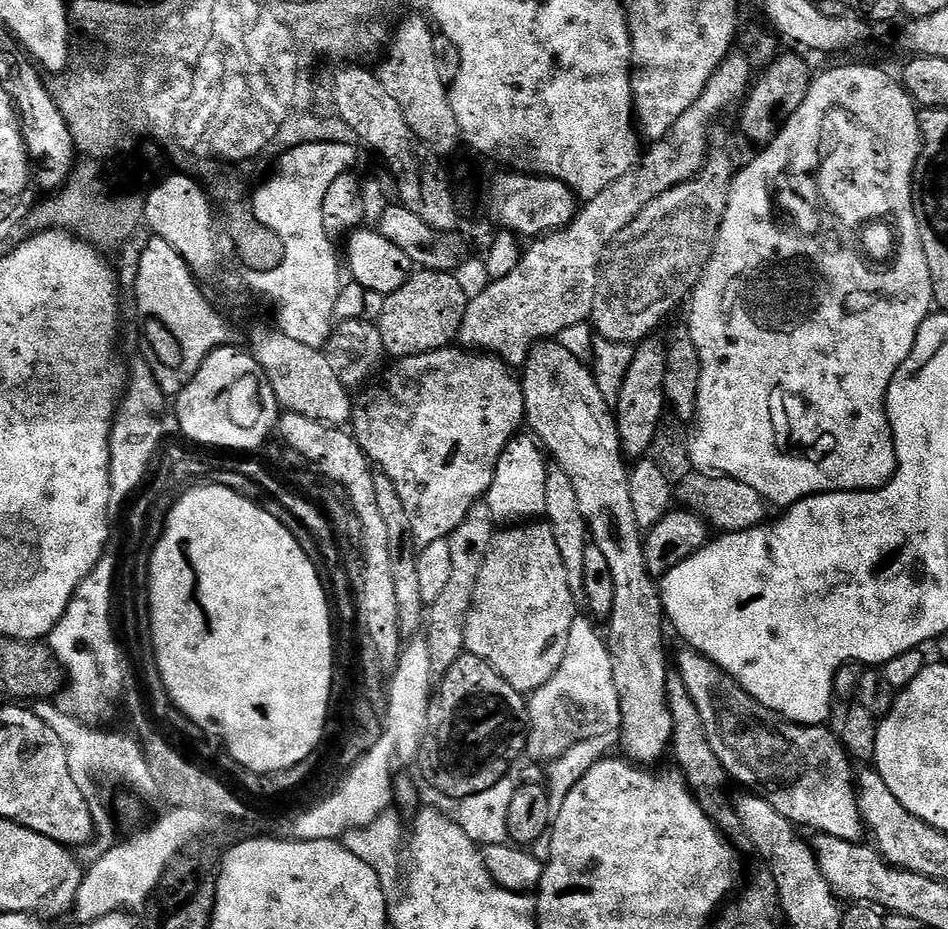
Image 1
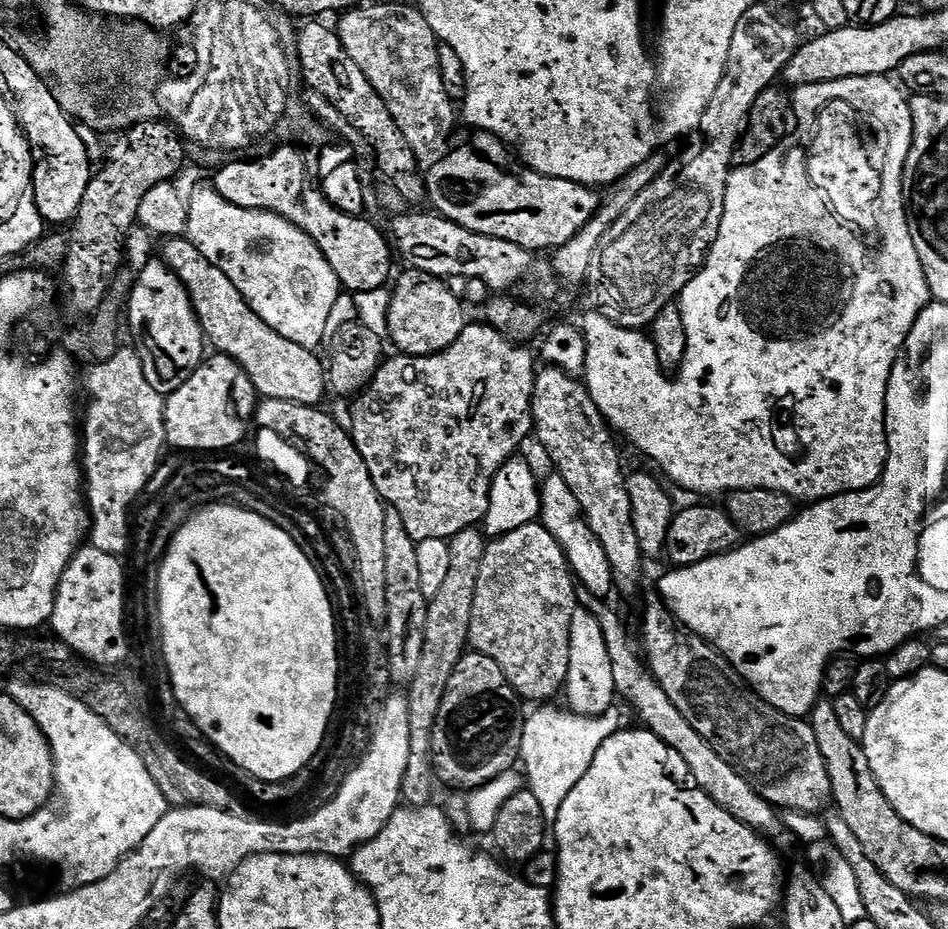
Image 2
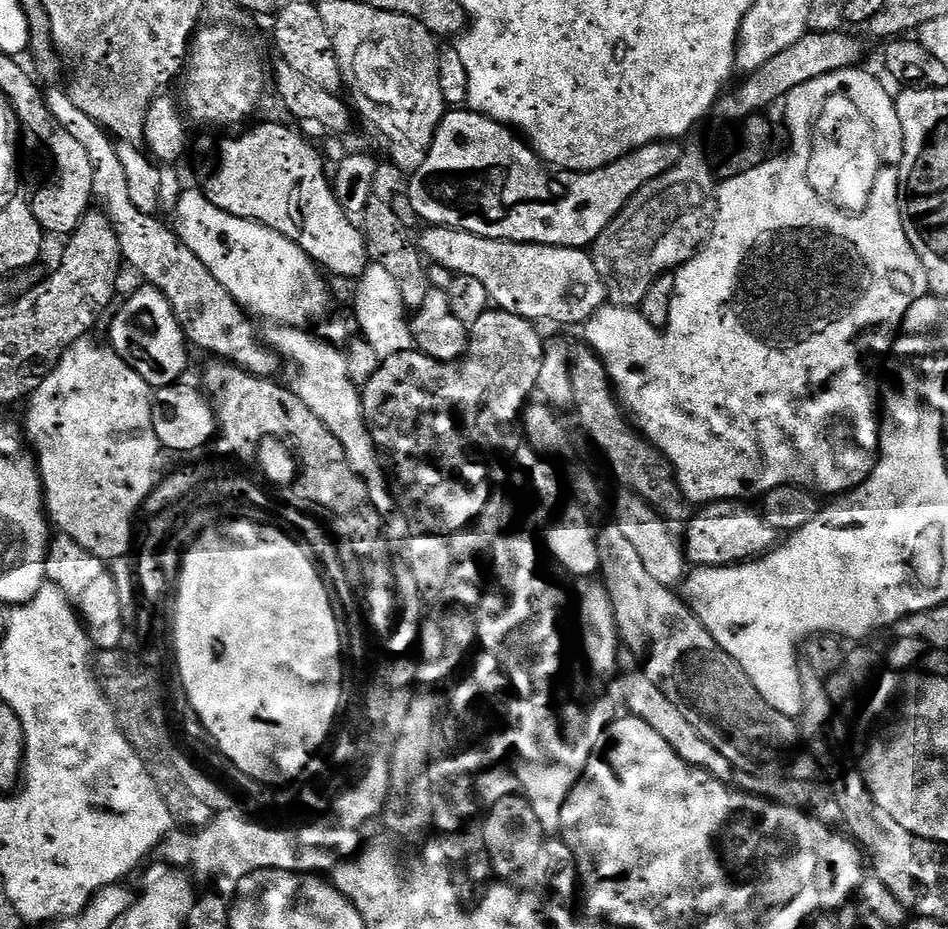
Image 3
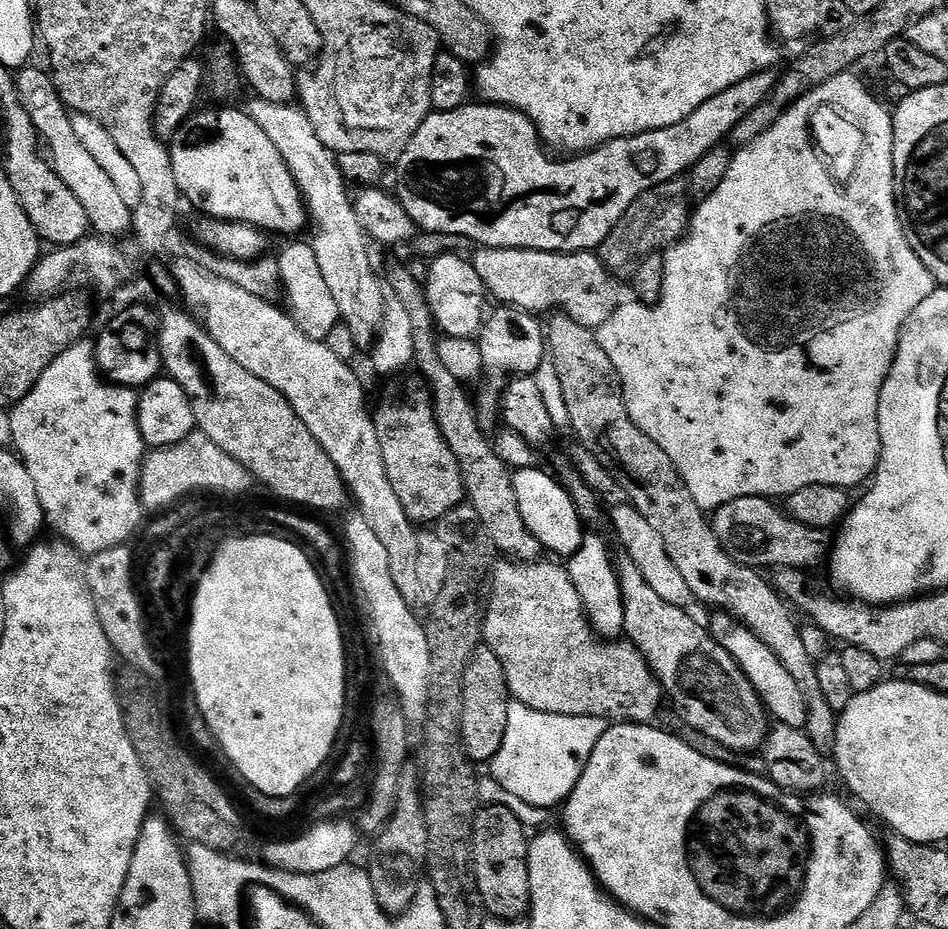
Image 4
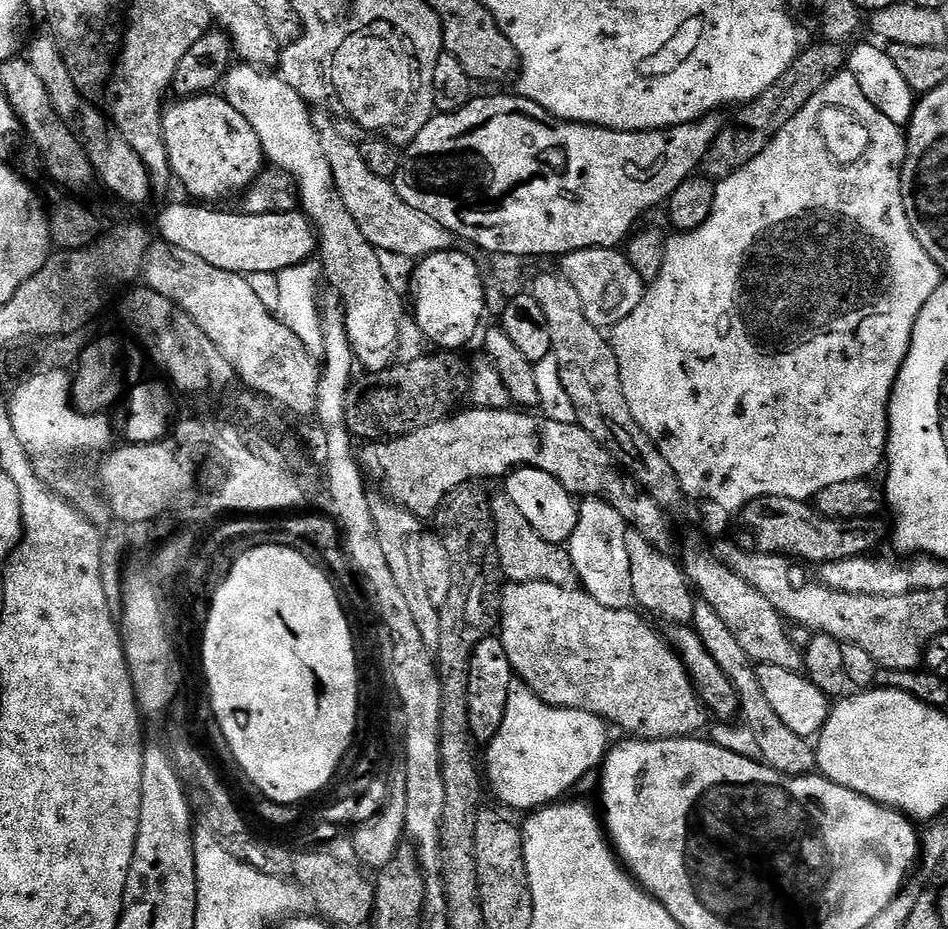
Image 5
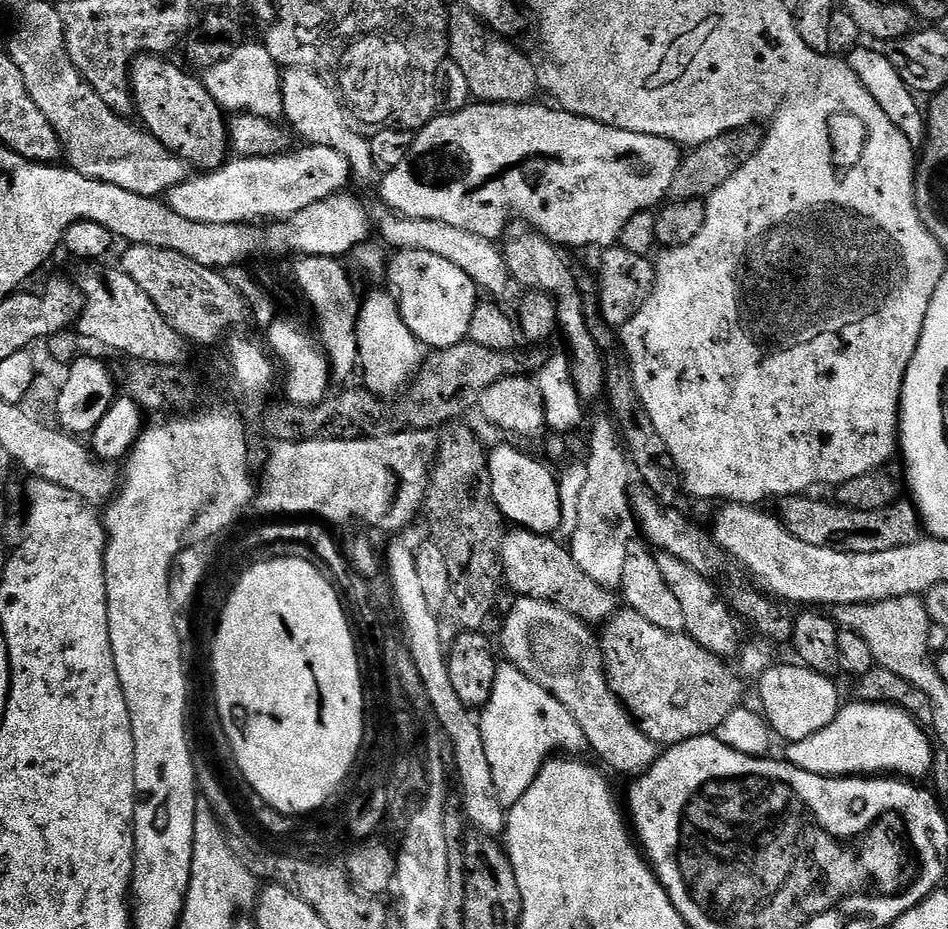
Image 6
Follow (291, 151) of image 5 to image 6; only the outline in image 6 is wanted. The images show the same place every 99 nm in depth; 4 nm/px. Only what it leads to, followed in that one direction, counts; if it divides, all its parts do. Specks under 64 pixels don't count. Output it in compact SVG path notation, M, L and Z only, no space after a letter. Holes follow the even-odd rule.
M246 42L230 58L218 62L203 73L202 79L206 90L218 102L225 113L239 114L249 112L258 118L279 121L284 115L284 99L282 98L282 68L270 58L267 47L263 43ZM383 291L364 296L357 314L358 368L364 371L362 384L368 391L381 398L396 398L416 379L426 352L410 326L406 326L391 291Z

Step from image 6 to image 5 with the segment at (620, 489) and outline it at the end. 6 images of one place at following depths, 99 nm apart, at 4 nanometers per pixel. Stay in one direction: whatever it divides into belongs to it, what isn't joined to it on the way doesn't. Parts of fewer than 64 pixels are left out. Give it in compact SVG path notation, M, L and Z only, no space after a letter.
M588 498L579 505L578 526L574 526L574 534L566 545L579 587L591 594L594 602L610 606L610 610L626 610L634 604L630 554L626 554L628 529L627 522L614 506L599 498Z

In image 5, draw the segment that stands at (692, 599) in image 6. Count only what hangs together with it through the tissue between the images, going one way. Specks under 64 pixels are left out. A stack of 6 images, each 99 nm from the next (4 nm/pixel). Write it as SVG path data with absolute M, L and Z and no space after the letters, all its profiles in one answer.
M697 601L694 618L691 623L695 632L702 638L706 650L714 658L723 673L731 679L735 692L739 694L741 717L745 725L757 739L762 749L761 761L769 768L776 769L786 776L805 776L813 773L816 768L816 753L813 745L803 736L790 730L782 718L771 709L762 686L759 685L755 663L746 654L745 648L740 646L734 634L726 627L726 622L718 617L711 606L704 601Z

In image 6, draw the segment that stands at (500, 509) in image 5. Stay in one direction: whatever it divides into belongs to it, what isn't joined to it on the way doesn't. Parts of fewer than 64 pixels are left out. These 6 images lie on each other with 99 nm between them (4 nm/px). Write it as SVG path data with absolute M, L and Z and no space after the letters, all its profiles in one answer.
M509 527L500 547L500 564L503 567L505 585L509 585L514 592L512 594L519 597L535 596L539 599L549 599L589 625L607 623L618 610L617 595L611 589L602 587L594 578L590 578L574 562L571 551L552 539L556 538L532 532L528 528Z

